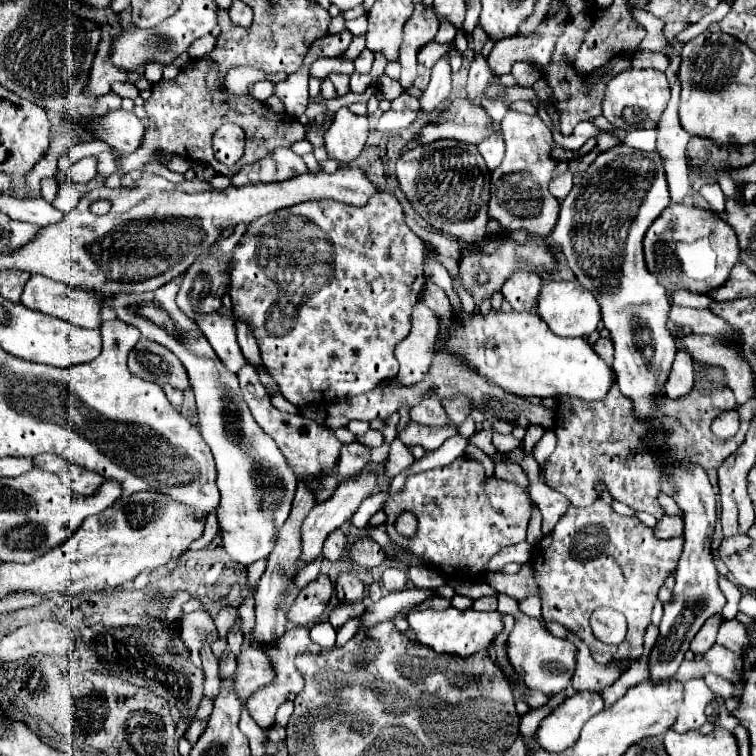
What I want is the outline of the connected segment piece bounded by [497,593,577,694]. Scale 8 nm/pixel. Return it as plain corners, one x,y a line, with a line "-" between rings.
498,594
497,610
501,613
510,614
515,618
515,626
507,638
507,656
511,666
515,668
517,674
523,676
527,688
541,690
545,694
555,694
565,690
571,684
571,678
575,674
577,666
577,648
561,638
551,636
543,624
537,618
531,618
523,614
519,609
517,600
505,594

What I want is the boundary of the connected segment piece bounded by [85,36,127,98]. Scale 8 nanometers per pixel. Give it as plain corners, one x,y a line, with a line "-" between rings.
101,36
95,58
93,58
91,74
87,80
87,88
85,88
85,94
91,98
97,98
97,96
111,92
113,82
125,82
127,80
127,74
123,74
123,70
115,70
115,66
111,66
109,46
111,46
111,38

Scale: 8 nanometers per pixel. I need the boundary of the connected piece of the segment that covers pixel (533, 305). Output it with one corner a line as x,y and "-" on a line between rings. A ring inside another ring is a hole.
515,272
503,286
503,296
517,312
537,312
537,300
543,280
537,274

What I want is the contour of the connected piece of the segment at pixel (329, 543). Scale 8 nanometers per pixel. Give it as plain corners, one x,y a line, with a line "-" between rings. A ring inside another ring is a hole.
337,528
337,530
333,530
329,536
327,536
327,540
325,540
325,544
323,544
323,556
327,558
327,560
339,560
341,556
345,556
343,554
343,550
345,550
345,534
343,534
343,530
341,528

